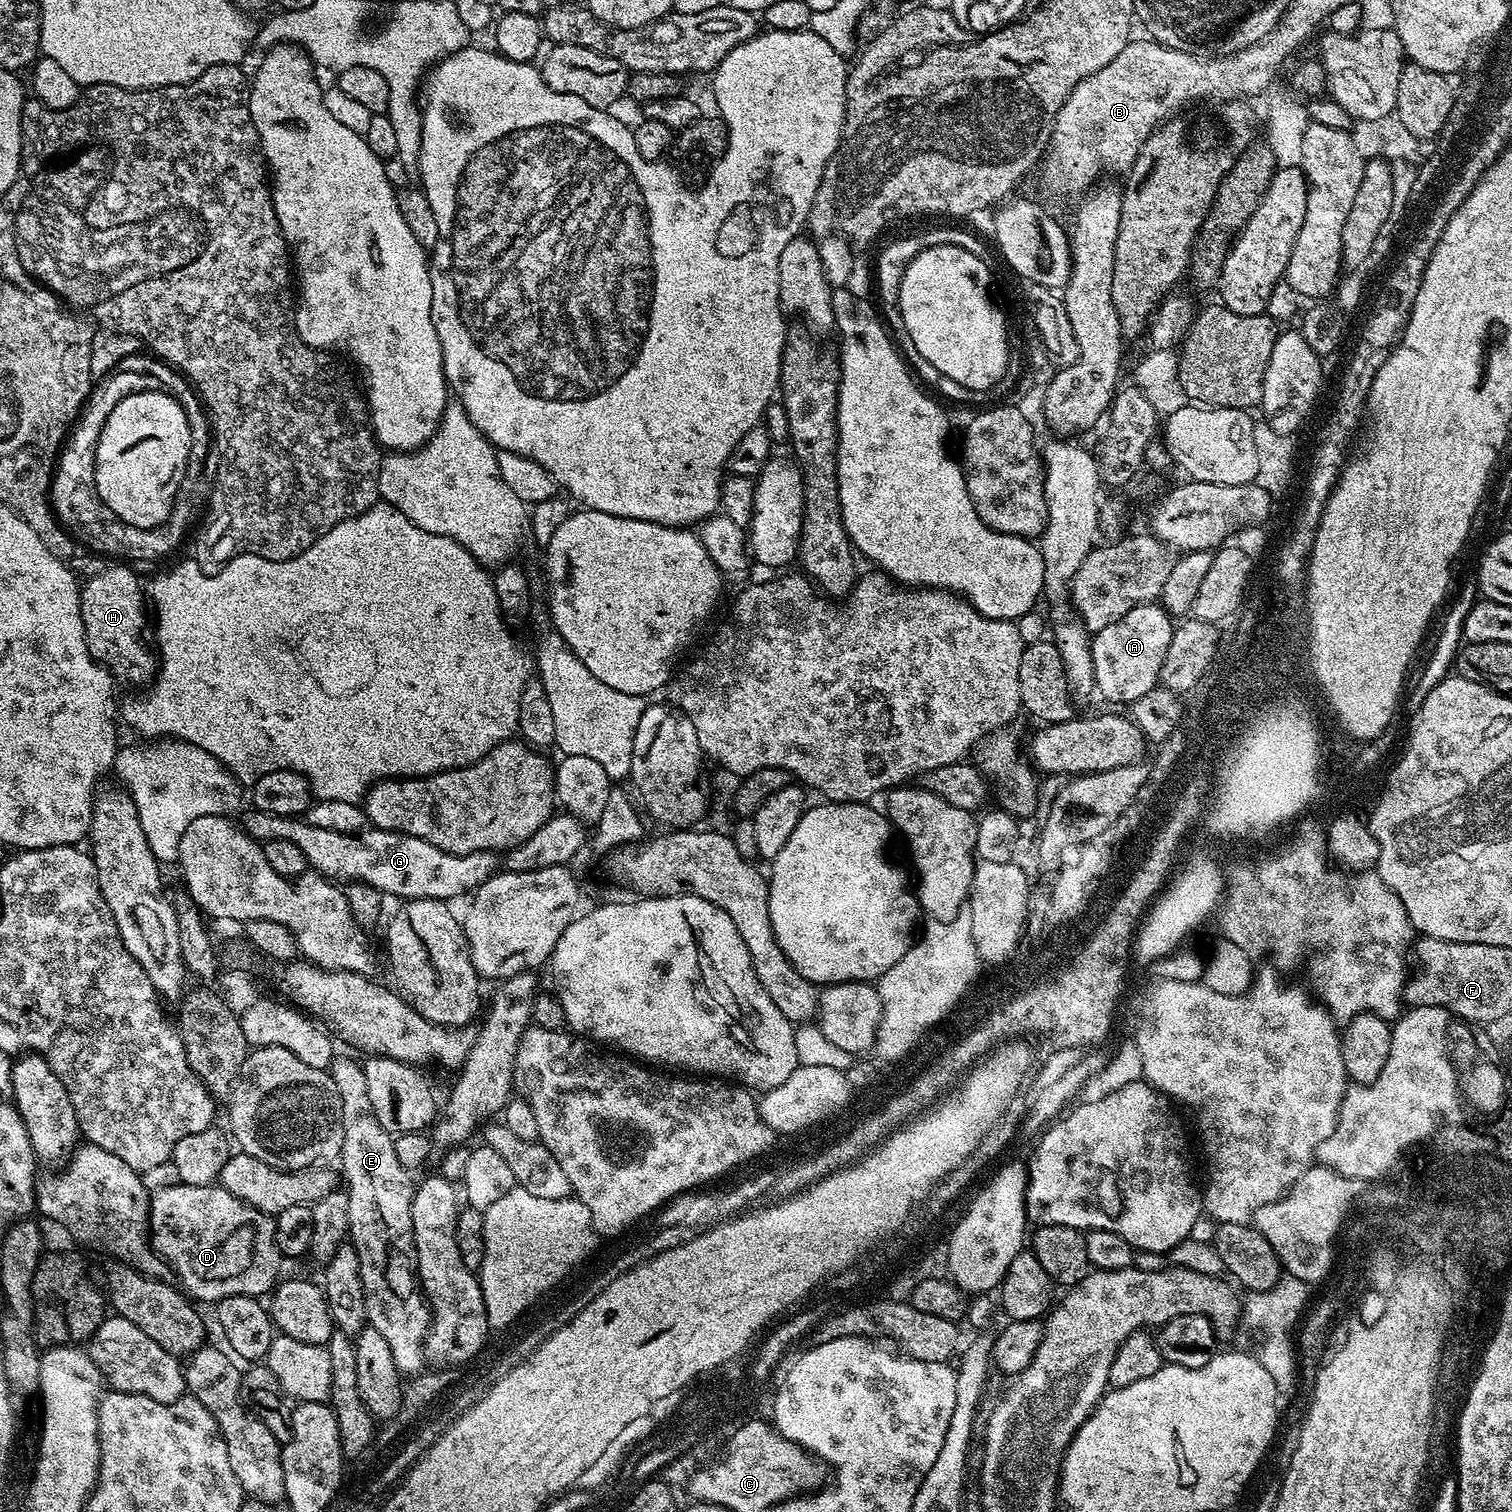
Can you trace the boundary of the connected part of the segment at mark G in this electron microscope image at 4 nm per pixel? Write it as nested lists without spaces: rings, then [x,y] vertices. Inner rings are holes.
[[[248,810],[242,819],[242,827],[249,836],[261,842],[265,840],[285,840],[294,842],[302,854],[306,854],[306,862],[313,872],[320,872],[333,882],[359,882],[374,886],[381,894],[388,892],[392,896],[400,896],[406,900],[442,900],[452,902],[455,896],[467,897],[482,886],[498,871],[498,856],[496,852],[471,852],[470,854],[450,854],[446,850],[438,850],[438,846],[430,846],[422,838],[414,838],[405,832],[391,832],[371,826],[363,832],[354,834],[336,834],[334,830],[322,830],[322,826],[310,826],[302,818],[295,816],[279,816]]]

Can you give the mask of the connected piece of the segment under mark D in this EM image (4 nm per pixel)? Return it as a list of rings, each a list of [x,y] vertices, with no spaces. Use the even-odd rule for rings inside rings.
[[[179,1183],[153,1191],[148,1226],[151,1248],[167,1261],[179,1287],[193,1301],[215,1302],[234,1294],[260,1298],[277,1283],[275,1219],[234,1198],[225,1188]]]

